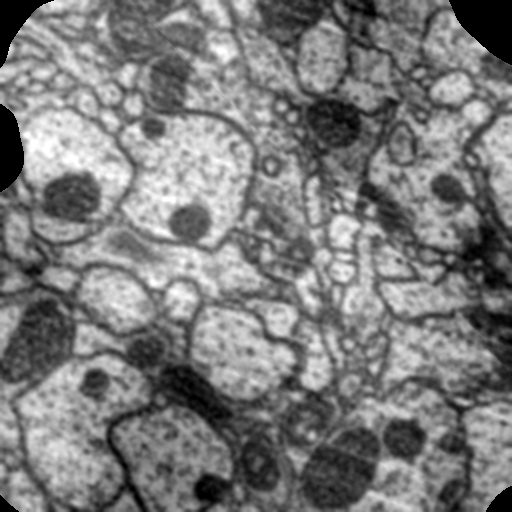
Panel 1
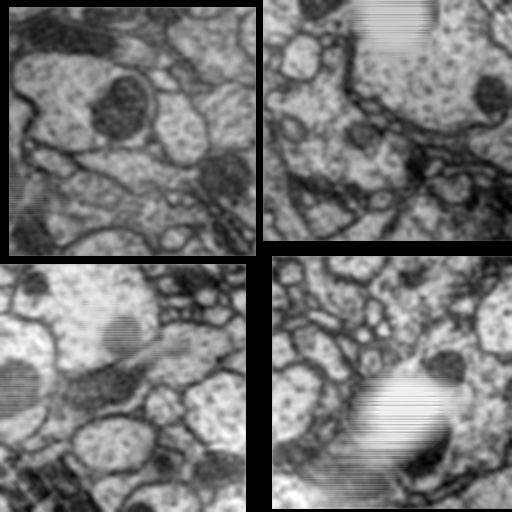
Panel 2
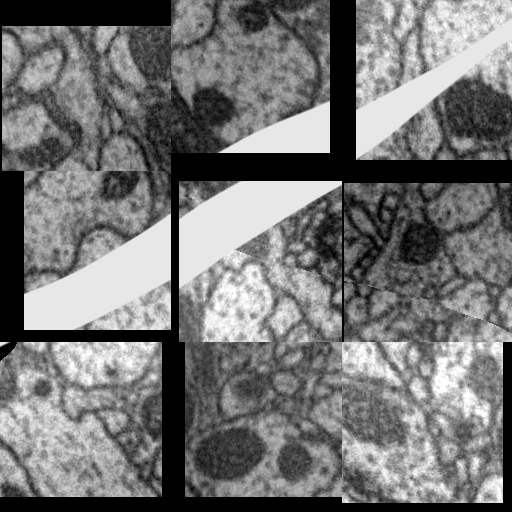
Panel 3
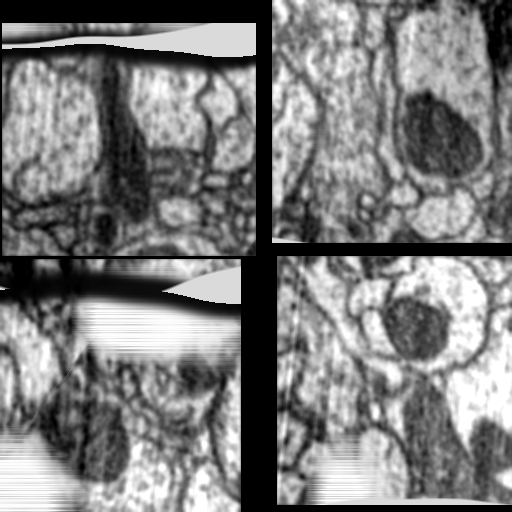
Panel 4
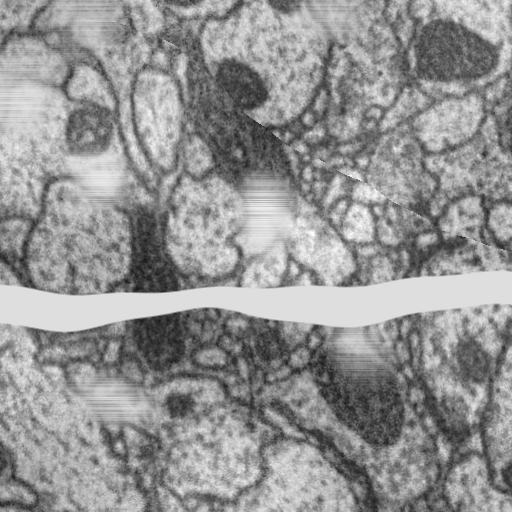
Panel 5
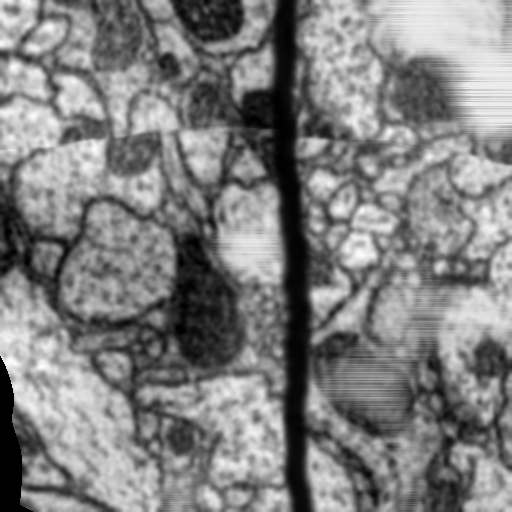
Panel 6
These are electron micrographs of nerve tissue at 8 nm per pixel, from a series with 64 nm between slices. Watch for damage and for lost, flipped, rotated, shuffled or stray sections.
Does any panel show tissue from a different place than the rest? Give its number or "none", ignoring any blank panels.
none

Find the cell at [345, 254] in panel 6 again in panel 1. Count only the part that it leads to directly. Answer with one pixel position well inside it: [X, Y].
[343, 227]

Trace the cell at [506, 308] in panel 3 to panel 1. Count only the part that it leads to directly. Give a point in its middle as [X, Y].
[454, 88]

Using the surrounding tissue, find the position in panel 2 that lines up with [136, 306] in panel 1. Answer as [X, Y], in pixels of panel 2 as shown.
[131, 435]

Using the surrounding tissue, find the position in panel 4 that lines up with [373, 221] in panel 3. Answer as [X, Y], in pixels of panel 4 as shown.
[355, 222]

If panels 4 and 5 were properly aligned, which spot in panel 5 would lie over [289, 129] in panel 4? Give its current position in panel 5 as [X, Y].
[304, 58]

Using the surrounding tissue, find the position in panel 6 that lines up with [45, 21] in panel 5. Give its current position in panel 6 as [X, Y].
[42, 39]

